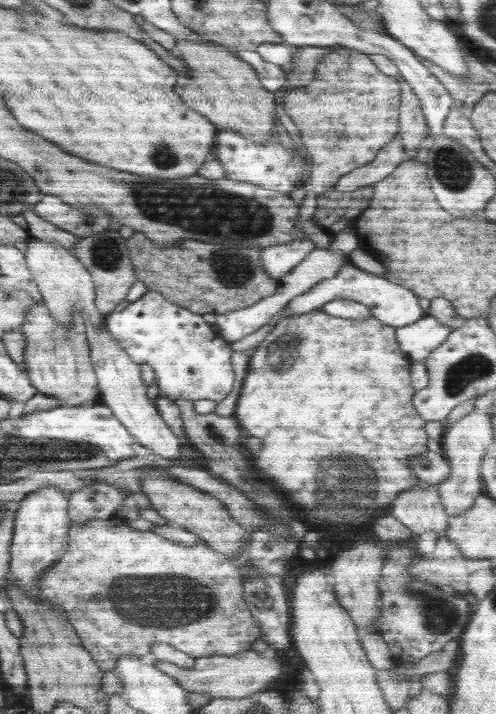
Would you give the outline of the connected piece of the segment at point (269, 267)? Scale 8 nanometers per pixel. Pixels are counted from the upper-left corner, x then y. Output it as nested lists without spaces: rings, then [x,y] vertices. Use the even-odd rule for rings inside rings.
[[[306,237],[286,244],[272,245],[260,250],[260,264],[263,265],[267,275],[277,282],[292,271],[294,266],[305,260],[312,250],[315,250],[314,243]]]

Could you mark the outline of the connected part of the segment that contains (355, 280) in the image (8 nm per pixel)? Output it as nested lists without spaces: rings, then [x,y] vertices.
[[[349,263],[349,265],[342,265],[336,276],[322,280],[308,292],[293,298],[286,306],[288,308],[286,315],[279,321],[289,319],[294,315],[304,314],[305,312],[320,310],[325,302],[339,298],[352,299],[365,304],[370,310],[372,317],[396,328],[414,324],[414,322],[426,315],[422,306],[418,303],[417,294],[403,286],[390,282],[384,277],[367,273],[365,270]]]

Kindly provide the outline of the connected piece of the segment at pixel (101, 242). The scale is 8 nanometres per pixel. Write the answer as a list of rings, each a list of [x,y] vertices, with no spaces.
[[[113,225],[103,233],[77,237],[74,248],[78,262],[91,274],[95,286],[95,305],[97,311],[104,316],[112,313],[114,308],[125,300],[128,290],[137,281],[128,254],[127,239],[118,231],[119,227]]]

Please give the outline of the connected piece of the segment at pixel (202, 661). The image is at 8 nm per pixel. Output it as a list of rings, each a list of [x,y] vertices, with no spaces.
[[[251,648],[233,656],[204,656],[195,659],[195,666],[192,669],[178,667],[170,662],[152,662],[156,670],[164,672],[167,676],[174,678],[178,684],[188,691],[204,693],[210,698],[242,698],[249,694],[267,689],[270,682],[281,677],[286,660],[274,650],[266,650],[264,653],[252,650]]]

